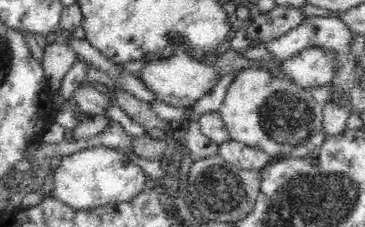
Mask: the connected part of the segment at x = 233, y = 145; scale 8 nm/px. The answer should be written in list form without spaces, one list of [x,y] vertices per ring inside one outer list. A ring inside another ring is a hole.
[[[231,136],[217,144],[217,153],[222,155],[224,160],[230,162],[230,164],[246,169],[261,169],[266,163],[271,162],[268,160],[269,154],[267,152],[244,145],[235,141]]]

